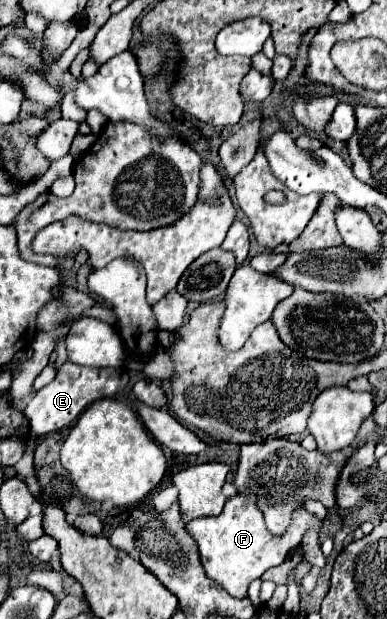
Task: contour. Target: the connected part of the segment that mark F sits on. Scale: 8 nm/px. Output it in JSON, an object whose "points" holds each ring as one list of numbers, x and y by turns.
{"points":[[236,494,232,496,222,514,216,518,196,518,188,522,188,532,194,536,200,558,206,570,206,576,216,580,226,592,234,598,244,598,248,584,256,578,260,578,266,570,280,566,288,554,302,542,304,534,308,530,320,530,322,520,318,520,314,514,306,512,304,506,300,506,296,512,292,512,292,522,288,530,280,536,270,534,270,530,264,524,264,516,260,508,256,506,254,494]]}

